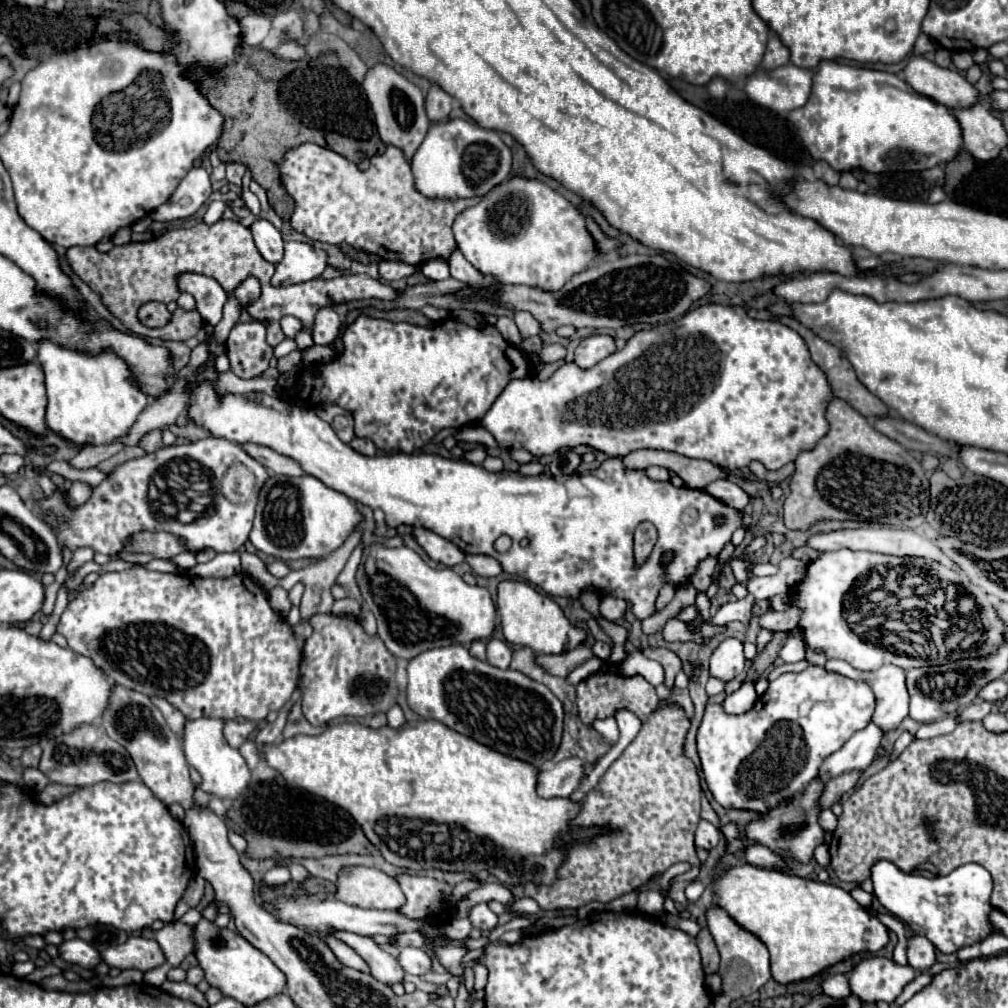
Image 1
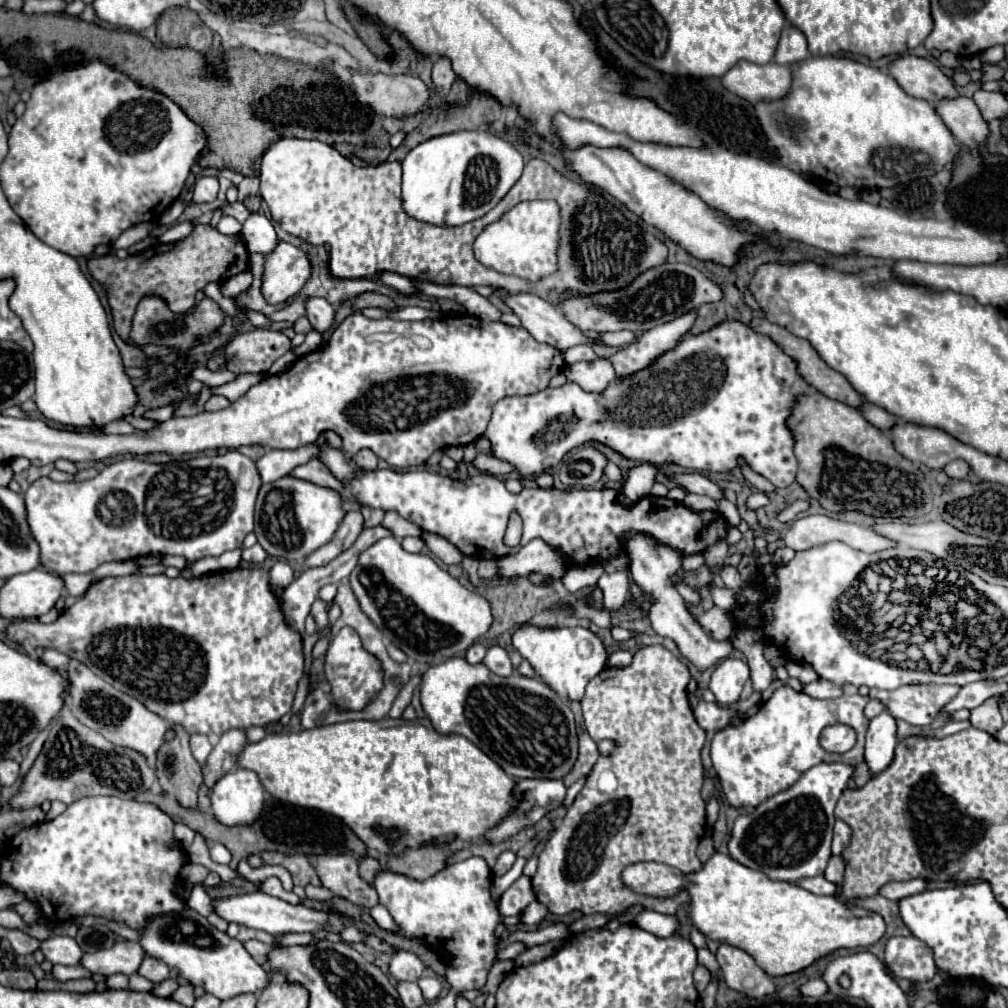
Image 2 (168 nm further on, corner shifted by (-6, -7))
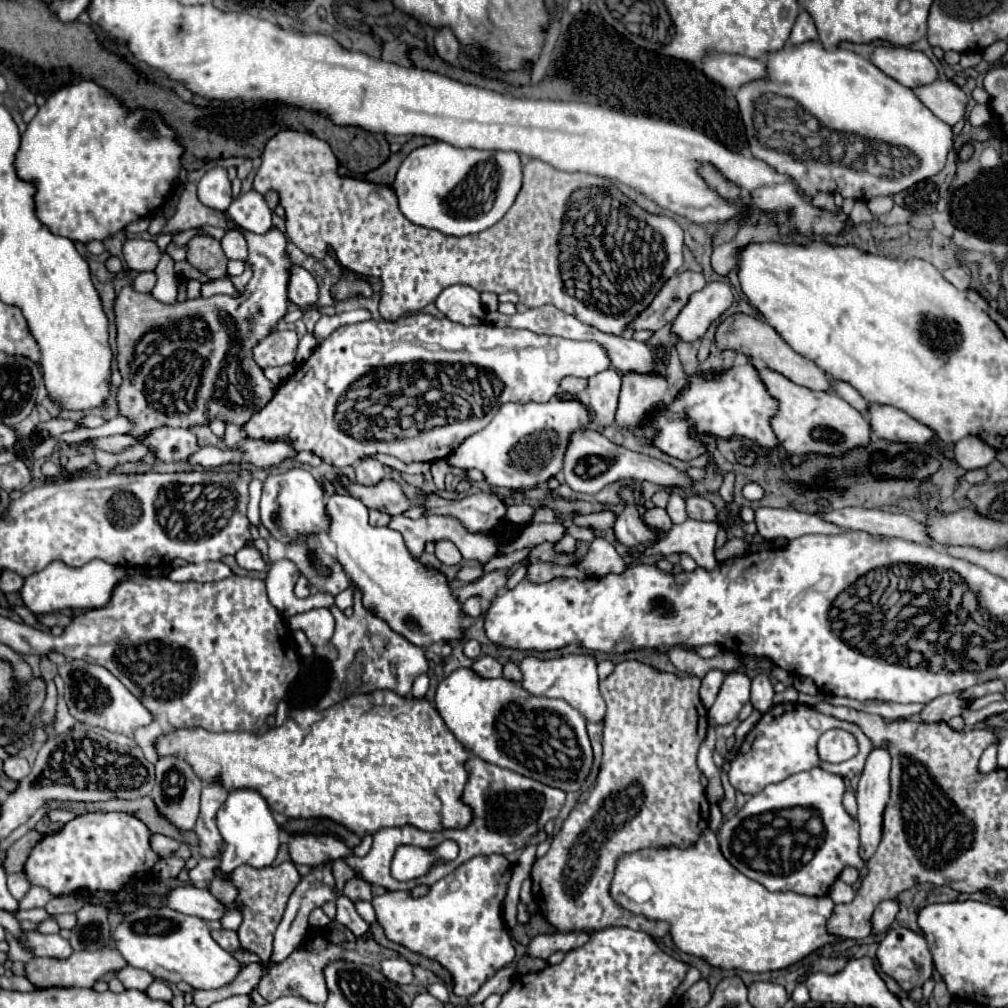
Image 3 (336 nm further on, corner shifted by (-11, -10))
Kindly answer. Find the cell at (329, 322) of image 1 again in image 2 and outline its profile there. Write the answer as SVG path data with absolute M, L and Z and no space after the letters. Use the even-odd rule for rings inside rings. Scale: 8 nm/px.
M311 298L307 302L307 318L309 318L313 330L317 330L319 334L325 334L333 326L335 308L323 298Z

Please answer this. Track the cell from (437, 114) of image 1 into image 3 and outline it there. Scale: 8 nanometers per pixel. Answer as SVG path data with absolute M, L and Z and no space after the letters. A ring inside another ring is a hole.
M440 27L440 29L436 31L434 47L436 47L438 55L440 55L444 61L456 63L458 51L460 51L460 43L458 43L458 39L454 37L454 33L452 33L450 27Z

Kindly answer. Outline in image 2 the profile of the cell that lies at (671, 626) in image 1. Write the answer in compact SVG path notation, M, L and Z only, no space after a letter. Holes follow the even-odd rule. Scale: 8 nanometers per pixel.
M655 644L637 650L629 666L605 668L605 672L597 674L587 684L585 696L581 700L585 728L595 742L605 738L617 740L617 750L613 756L601 756L597 760L579 798L575 798L561 826L553 832L539 856L539 868L531 878L531 884L537 900L543 902L551 914L563 916L573 910L583 914L611 914L633 904L641 904L647 910L663 914L675 914L679 906L687 902L685 888L675 898L651 898L635 894L631 888L623 886L621 872L625 866L635 862L665 862L673 868L679 868L683 874L693 874L701 866L697 858L697 846L707 824L705 802L701 798L701 748L705 744L705 730L697 724L689 708L689 676L689 668L677 656L673 656L665 646Z

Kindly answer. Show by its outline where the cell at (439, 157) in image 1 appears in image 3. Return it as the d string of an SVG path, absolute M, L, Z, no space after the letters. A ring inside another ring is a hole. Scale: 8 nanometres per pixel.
M434 141L430 145L414 149L400 165L392 189L400 201L400 211L416 225L436 229L444 235L470 235L480 233L494 223L498 223L506 211L512 207L522 185L522 163L518 153L508 151L478 151L478 149L458 149L444 141Z

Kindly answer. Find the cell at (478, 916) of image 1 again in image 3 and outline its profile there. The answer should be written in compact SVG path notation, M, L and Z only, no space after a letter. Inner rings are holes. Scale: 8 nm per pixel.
M480 855L460 865L454 873L436 881L430 887L428 895L420 899L414 899L408 891L386 891L384 895L372 899L372 907L376 911L376 921L390 941L442 963L454 977L454 993L470 997L482 987L486 979L490 979L496 971L500 971L514 959L512 939L502 919L502 903L508 893L510 879L512 863L504 855Z

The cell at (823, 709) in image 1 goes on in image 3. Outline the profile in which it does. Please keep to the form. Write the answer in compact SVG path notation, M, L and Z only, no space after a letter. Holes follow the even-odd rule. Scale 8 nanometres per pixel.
M778 703L768 713L764 713L762 719L754 725L754 729L746 735L746 739L744 739L744 743L742 743L736 759L730 763L728 777L730 777L730 783L738 791L750 793L750 795L760 793L770 783L780 783L786 777L790 777L794 773L800 773L800 771L808 771L812 767L822 767L824 771L836 773L836 775L840 775L844 779L852 779L854 775L862 773L864 761L866 761L870 749L872 749L870 739L854 723L846 723L846 721L838 721L834 717L822 715L822 713L818 713L816 709L812 709L808 705ZM832 727L844 729L844 731L852 733L856 737L856 741L858 741L858 753L852 759L842 761L838 765L820 761L818 753L816 753L816 741L818 741L818 737L824 731L832 729Z

